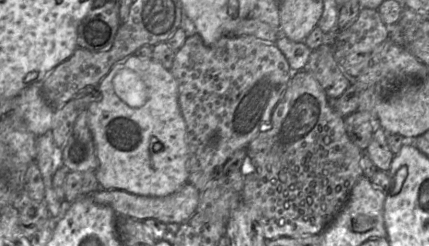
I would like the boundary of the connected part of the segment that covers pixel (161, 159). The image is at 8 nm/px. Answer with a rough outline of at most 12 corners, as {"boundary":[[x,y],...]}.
{"boundary":[[114,65],[87,112],[100,188],[188,183],[178,83]]}

